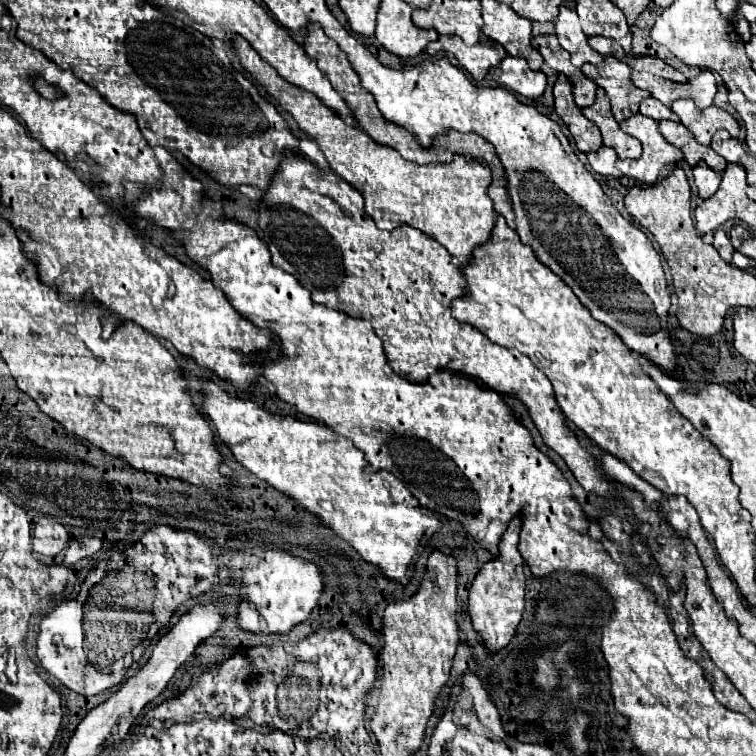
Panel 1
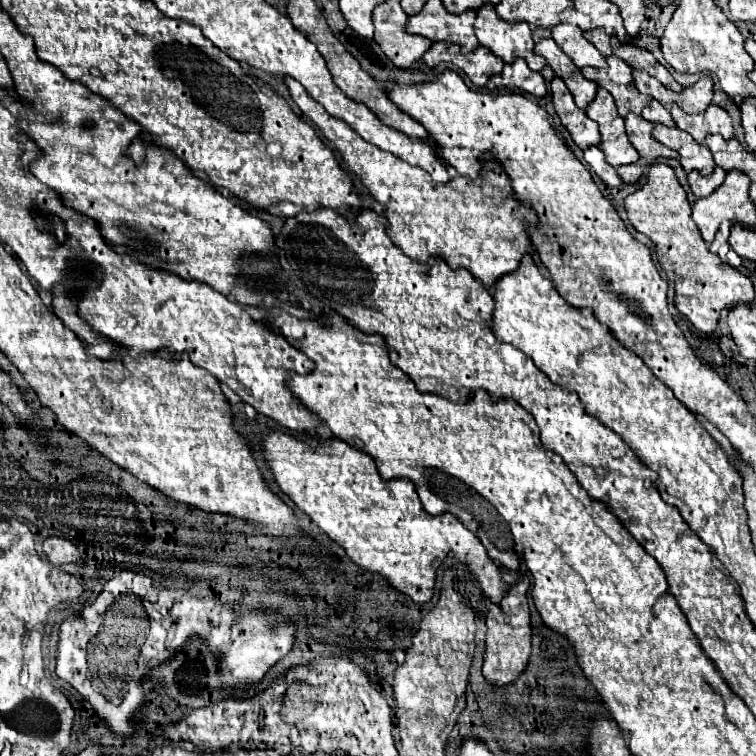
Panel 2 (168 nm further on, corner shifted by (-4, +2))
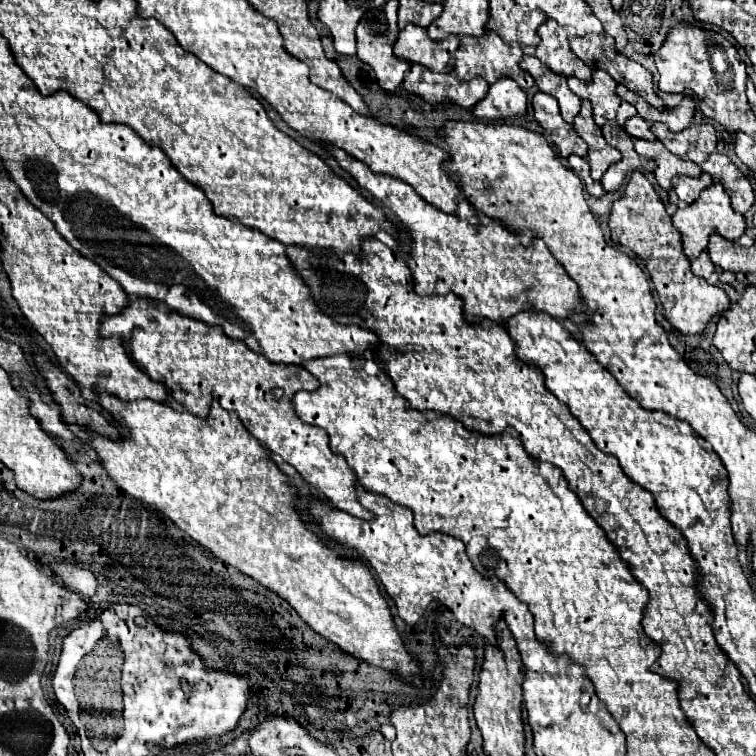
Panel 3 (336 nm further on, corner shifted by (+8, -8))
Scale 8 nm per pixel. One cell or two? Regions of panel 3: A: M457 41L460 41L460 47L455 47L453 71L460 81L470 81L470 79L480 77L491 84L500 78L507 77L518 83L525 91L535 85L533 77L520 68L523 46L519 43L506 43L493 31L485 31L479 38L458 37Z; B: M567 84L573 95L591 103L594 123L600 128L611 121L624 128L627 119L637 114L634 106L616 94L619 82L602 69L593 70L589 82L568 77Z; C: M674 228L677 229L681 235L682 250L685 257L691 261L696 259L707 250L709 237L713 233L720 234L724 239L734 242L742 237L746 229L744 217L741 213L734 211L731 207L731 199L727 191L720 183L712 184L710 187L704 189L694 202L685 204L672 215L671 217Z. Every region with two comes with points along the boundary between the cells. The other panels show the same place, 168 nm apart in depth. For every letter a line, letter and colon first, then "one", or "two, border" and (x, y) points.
A: one
B: one
C: one

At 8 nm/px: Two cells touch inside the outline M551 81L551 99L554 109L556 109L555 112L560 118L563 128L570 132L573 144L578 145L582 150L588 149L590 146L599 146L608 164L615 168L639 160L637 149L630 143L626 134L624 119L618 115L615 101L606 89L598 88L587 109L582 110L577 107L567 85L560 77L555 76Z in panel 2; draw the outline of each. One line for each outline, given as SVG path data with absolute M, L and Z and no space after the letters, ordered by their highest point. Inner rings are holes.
M555 76L551 81L551 99L555 112L563 128L570 132L572 143L582 150L590 146L599 146L601 136L598 124L586 115L585 110L577 107L567 85L560 77Z
M598 88L585 112L598 124L601 136L599 148L608 164L616 168L639 160L637 149L626 134L624 119L618 115L615 101L606 89Z

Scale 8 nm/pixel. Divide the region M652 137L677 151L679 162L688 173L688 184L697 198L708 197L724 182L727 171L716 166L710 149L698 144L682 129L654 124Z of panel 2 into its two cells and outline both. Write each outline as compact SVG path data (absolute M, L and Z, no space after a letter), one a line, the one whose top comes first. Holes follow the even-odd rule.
M654 124L652 137L658 140L661 145L677 151L678 159L686 173L693 170L705 176L712 175L716 163L712 152L707 146L698 144L692 136L674 127L666 127L662 124Z
M715 167L712 175L705 176L697 172L697 170L691 171L688 174L688 184L692 189L692 193L697 198L708 197L726 178L727 171L721 169L721 167Z

